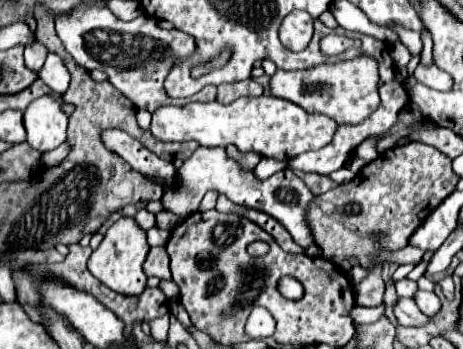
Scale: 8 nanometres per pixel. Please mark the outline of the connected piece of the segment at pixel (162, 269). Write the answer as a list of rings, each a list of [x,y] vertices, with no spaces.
[[[150,248],[150,254],[144,262],[146,276],[158,276],[160,280],[170,280],[170,258],[166,248]]]

